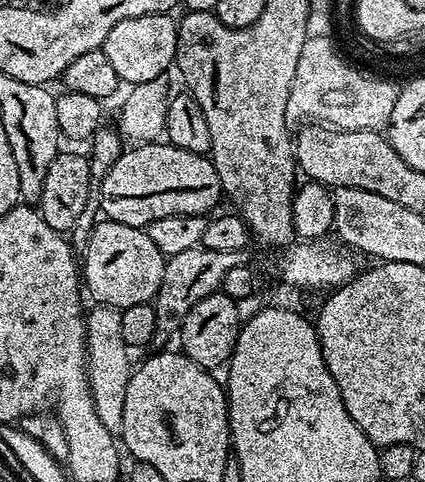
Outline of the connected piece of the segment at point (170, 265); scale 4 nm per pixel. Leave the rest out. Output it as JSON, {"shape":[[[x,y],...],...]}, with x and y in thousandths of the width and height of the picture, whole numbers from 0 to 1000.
{"shape":[[[482,512],[447,515],[414,531],[391,533],[388,568],[379,577],[374,606],[360,624],[369,651],[369,689],[376,699],[402,697],[428,683],[435,660],[473,618],[499,614],[525,595],[529,568],[548,560],[548,552],[574,546],[572,523],[515,527],[511,519]]]}

